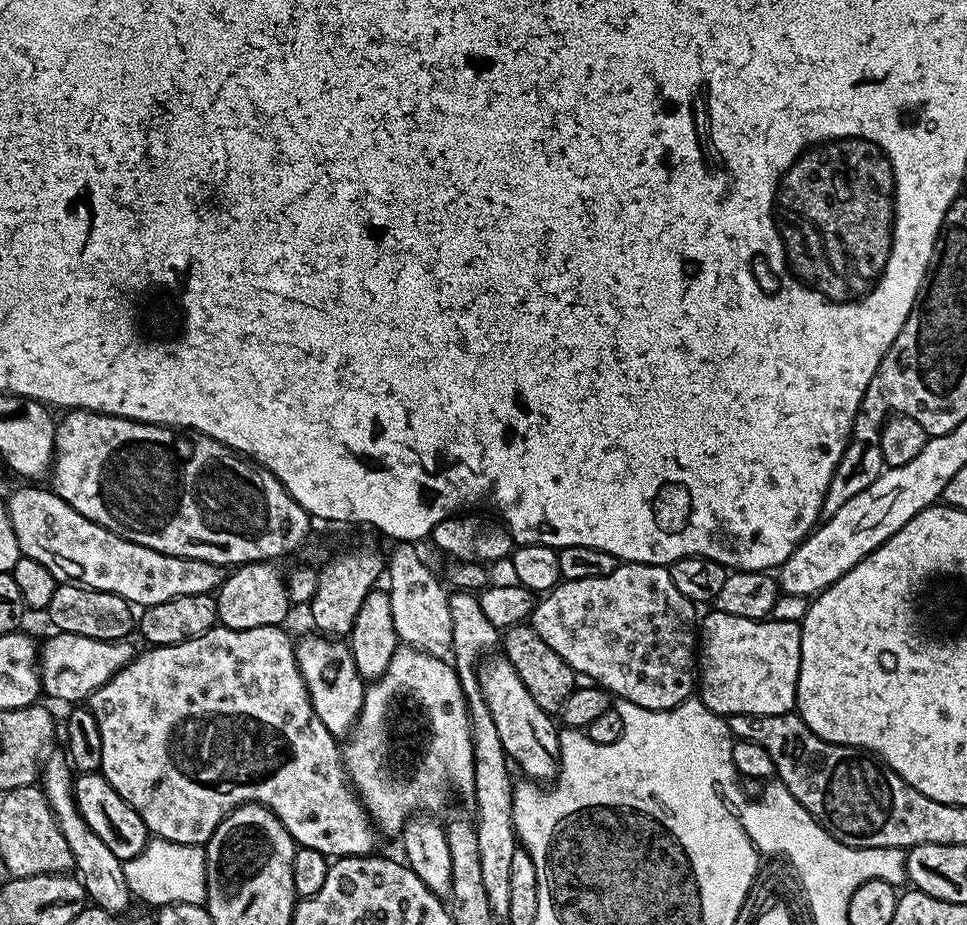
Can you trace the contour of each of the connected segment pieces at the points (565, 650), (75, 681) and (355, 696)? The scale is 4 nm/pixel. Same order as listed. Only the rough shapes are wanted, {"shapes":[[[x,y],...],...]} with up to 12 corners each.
{"shapes":[[[663,564],[537,599],[530,627],[613,697],[698,684],[698,608]],[[52,634],[43,695],[87,701],[134,655],[131,639]],[[296,644],[314,714],[332,736],[360,718],[365,681],[349,645]]]}

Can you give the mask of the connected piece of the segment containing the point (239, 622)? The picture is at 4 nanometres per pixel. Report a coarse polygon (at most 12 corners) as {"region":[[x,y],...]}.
{"region":[[242,564],[215,593],[225,628],[280,626],[290,609],[283,575]]}

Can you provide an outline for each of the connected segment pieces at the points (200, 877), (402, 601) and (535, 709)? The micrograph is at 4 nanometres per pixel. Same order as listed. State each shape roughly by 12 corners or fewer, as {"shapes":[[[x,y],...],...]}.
{"shapes":[[[159,838],[124,861],[148,904],[204,904],[205,849]],[[397,543],[386,580],[398,639],[445,659],[449,593],[417,547]],[[503,654],[479,665],[509,761],[529,781],[560,774],[557,721]]]}

